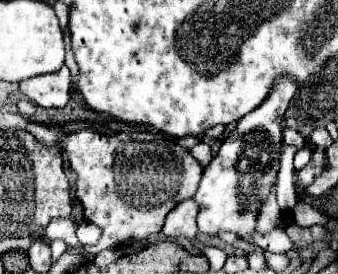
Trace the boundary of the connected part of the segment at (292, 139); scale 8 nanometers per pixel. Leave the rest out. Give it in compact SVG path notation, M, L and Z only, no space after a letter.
M286 128L286 130L284 130L284 144L286 144L286 146L296 146L296 148L300 150L300 148L306 146L306 140L304 140L300 134L296 134L294 130Z

